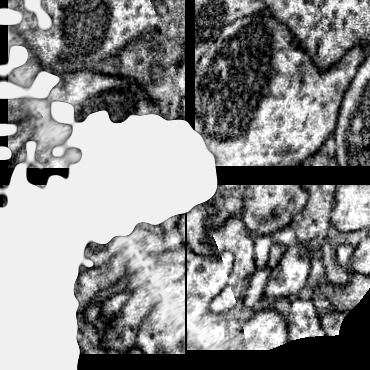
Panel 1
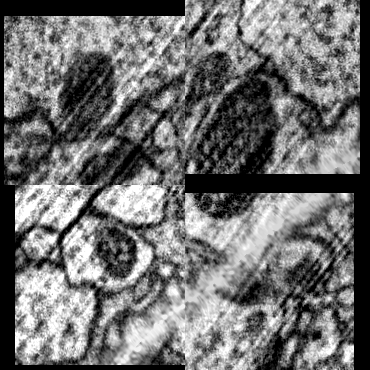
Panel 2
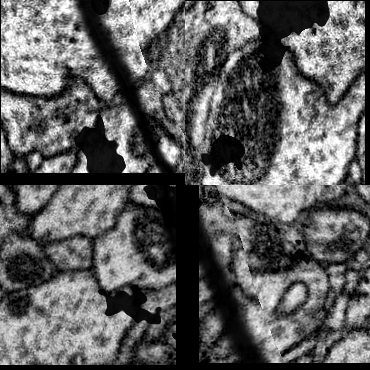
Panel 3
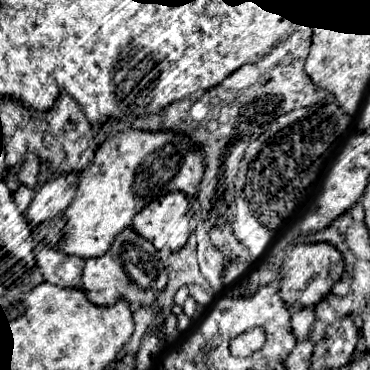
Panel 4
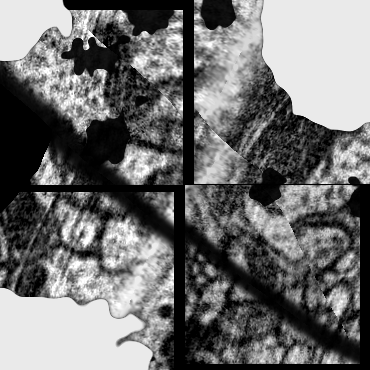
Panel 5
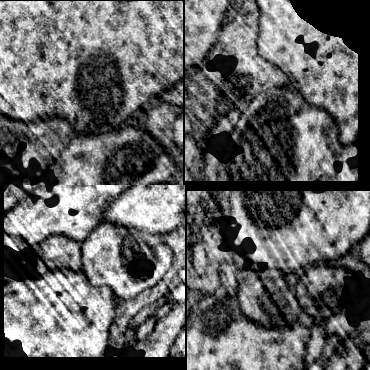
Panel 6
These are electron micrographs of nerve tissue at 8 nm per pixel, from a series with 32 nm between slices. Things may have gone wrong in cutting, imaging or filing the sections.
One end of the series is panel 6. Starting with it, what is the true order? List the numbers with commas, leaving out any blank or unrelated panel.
6, 2, 3, 1, 4, 5

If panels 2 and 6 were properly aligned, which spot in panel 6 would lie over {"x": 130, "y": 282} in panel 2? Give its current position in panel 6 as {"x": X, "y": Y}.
{"x": 150, "y": 284}

